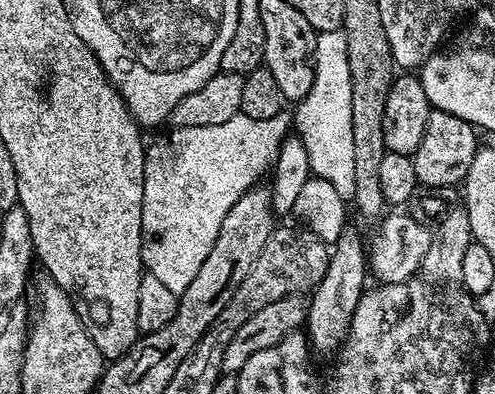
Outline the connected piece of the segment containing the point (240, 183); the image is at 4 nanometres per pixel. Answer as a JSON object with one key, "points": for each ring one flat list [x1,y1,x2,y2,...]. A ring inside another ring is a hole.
{"points":[[287,110,278,112,274,117,266,117,266,121,258,121,254,117,235,115,230,121,222,121,222,125,194,125,178,127,171,133,168,151,161,155,145,158,144,188,142,189,142,257,147,274,158,277,166,289,180,296,194,281,194,273,202,269,210,249,214,249,214,241,218,241,218,233,222,229,222,220,238,197,244,191,257,186,261,182,260,174,267,172,276,162,276,154,280,152,282,141,288,138,294,127,294,119]]}

